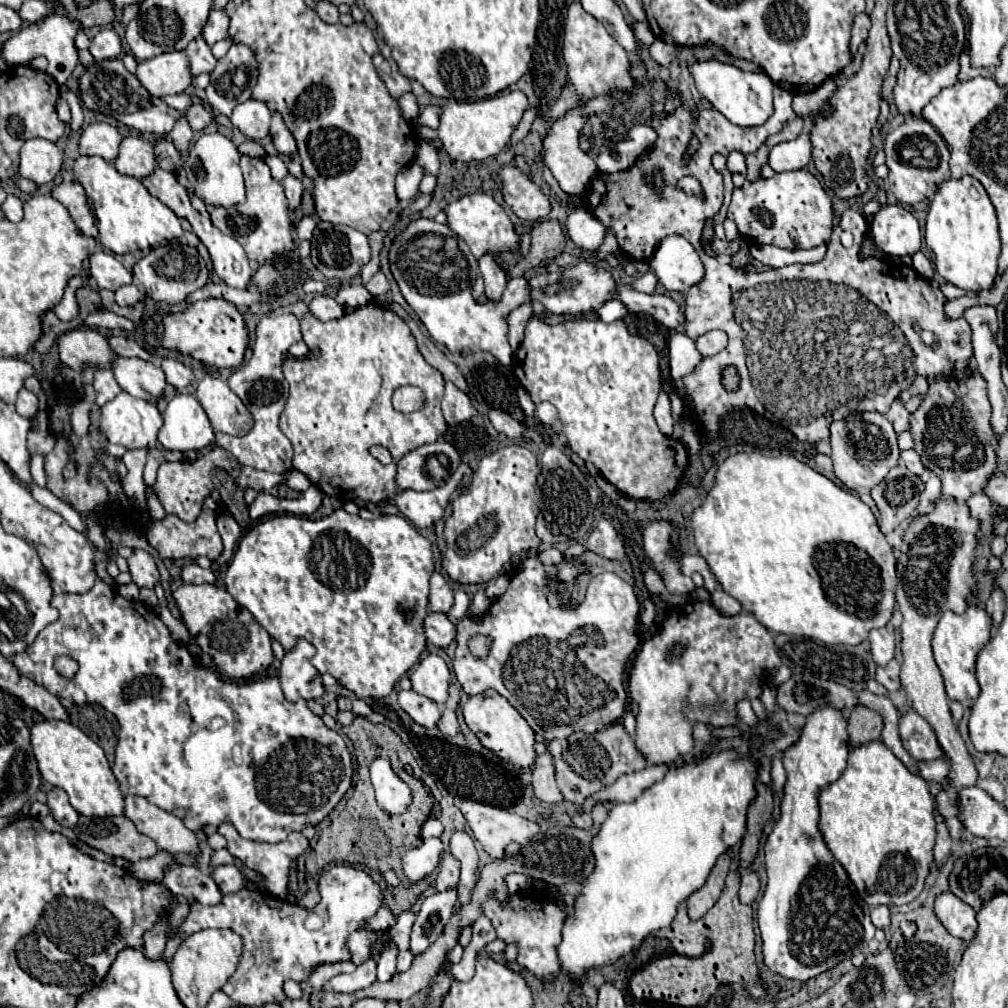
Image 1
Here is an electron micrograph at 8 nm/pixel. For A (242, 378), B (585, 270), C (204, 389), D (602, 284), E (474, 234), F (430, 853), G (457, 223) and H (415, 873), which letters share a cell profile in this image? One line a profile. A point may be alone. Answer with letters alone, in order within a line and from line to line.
A
B D
C
E G
F H

